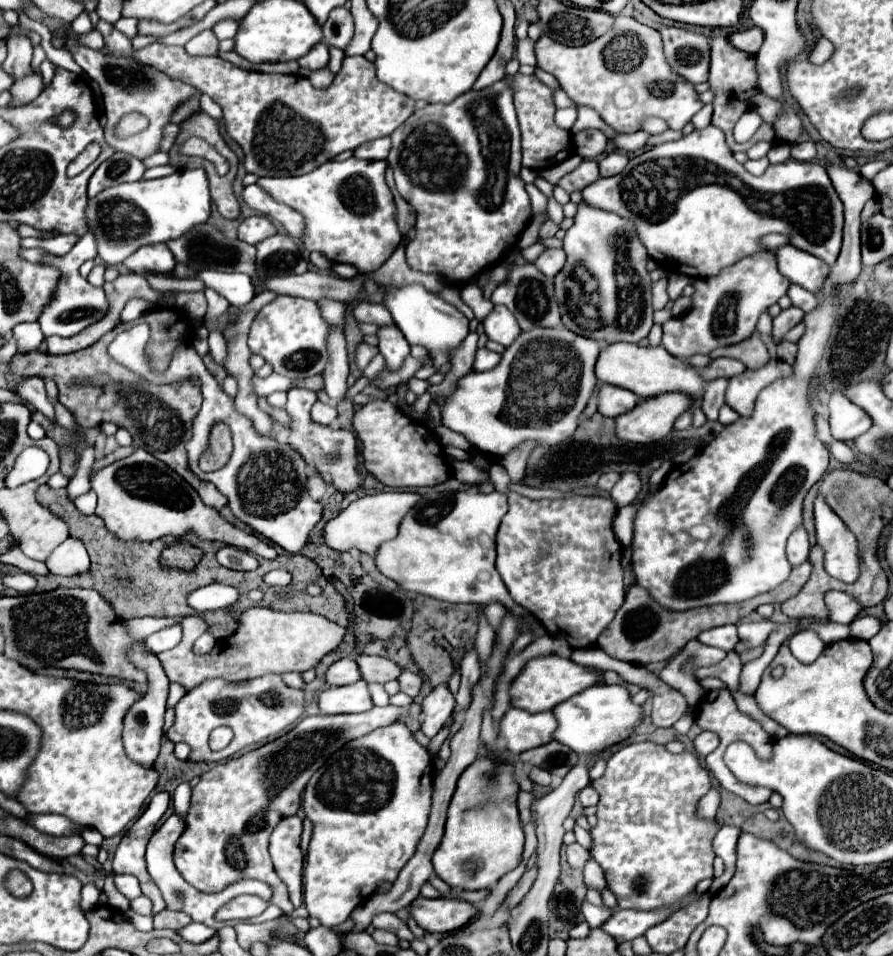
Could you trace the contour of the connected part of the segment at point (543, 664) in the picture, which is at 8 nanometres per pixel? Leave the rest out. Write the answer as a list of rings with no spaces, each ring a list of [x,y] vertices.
[[[557,655],[539,657],[527,663],[521,675],[511,683],[511,706],[525,709],[529,713],[543,713],[551,711],[557,703],[581,693],[583,689],[599,683],[599,673],[591,671],[583,665],[573,663],[571,659],[561,659]]]

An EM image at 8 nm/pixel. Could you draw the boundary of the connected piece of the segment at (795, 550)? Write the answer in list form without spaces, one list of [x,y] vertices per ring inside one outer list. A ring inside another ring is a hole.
[[[803,527],[795,529],[787,541],[787,559],[793,567],[801,565],[803,561],[807,561],[807,555],[809,555],[809,537],[807,537],[807,531]]]

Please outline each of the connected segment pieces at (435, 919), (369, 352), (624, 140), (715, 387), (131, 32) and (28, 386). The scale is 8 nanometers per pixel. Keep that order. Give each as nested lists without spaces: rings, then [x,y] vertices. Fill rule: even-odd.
[[[419,897],[409,905],[411,917],[429,933],[451,933],[471,923],[479,909],[463,899],[425,899]]]
[[[359,343],[359,345],[357,345],[357,351],[355,351],[357,369],[363,371],[363,369],[369,365],[369,361],[371,361],[377,353],[379,353],[377,347],[371,347],[371,345],[367,345],[367,343]]]
[[[637,131],[637,133],[631,133],[631,135],[619,133],[619,135],[611,137],[611,143],[615,145],[615,149],[621,149],[621,151],[637,151],[647,143],[647,139],[649,139],[649,133]]]
[[[713,379],[705,385],[701,409],[709,421],[717,421],[717,413],[725,403],[725,389],[727,389],[727,379]]]
[[[121,17],[117,23],[115,23],[115,29],[125,33],[129,39],[137,35],[137,19],[127,19],[127,17]]]
[[[39,377],[23,379],[17,387],[13,387],[13,391],[15,391],[21,399],[25,399],[31,407],[35,407],[35,411],[41,411],[47,419],[55,421],[55,409],[53,409],[51,399],[47,397],[43,379],[39,379]]]

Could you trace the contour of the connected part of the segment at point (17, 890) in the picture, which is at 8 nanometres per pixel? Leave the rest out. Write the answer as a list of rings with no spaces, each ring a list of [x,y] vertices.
[[[13,871],[7,875],[7,881],[5,881],[7,889],[15,895],[15,897],[25,897],[31,893],[31,881],[27,875],[23,875],[21,871]]]

